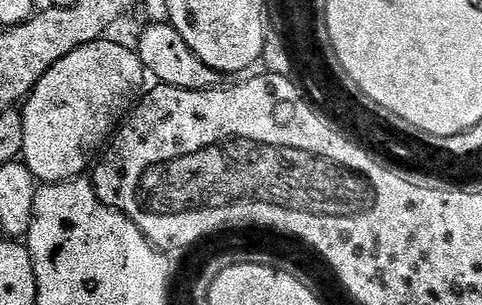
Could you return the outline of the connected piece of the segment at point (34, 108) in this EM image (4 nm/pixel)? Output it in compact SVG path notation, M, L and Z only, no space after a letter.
M101 38L95 40L93 44L82 46L66 54L62 62L50 66L50 70L46 70L46 74L23 105L22 162L40 184L57 184L83 177L89 171L90 161L93 159L92 151L96 147L99 149L113 135L114 129L123 121L145 87L146 73L144 63L140 60L140 53L129 45L128 49L126 45L115 44L108 39Z

